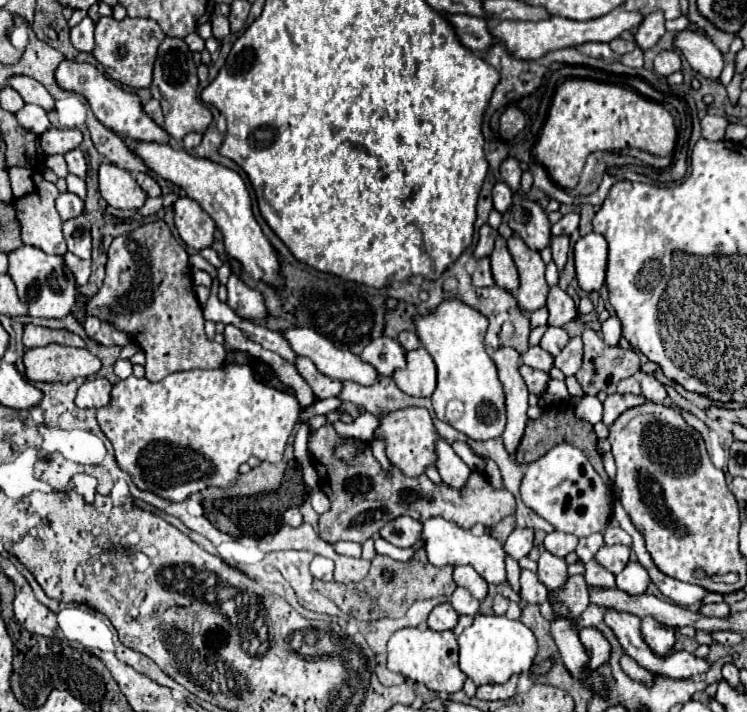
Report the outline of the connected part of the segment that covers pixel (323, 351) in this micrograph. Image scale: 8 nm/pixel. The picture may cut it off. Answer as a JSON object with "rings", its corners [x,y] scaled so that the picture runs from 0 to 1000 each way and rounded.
{"rings":[[[386,459],[375,462],[391,493],[404,501],[415,501],[428,524],[452,535],[477,535],[482,541],[498,541],[506,529],[503,518],[479,499],[447,487],[436,473],[428,473],[420,462]]]}

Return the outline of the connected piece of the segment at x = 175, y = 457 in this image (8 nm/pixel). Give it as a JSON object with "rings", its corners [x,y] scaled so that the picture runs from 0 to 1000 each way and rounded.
{"rings":[[[297,513],[295,518],[257,518],[228,524],[212,538],[179,527],[150,544],[147,566],[129,577],[137,608],[153,628],[155,650],[174,664],[182,684],[203,690],[225,704],[246,704],[254,692],[281,681],[305,684],[319,670],[319,653],[332,642],[372,650],[378,647],[383,619],[399,591],[404,572],[394,552],[359,544],[340,532],[332,513]]]}

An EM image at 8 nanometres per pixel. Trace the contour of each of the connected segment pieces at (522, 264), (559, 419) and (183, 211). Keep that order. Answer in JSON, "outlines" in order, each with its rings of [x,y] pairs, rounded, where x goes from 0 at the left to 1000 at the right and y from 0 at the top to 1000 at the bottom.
{"outlines":[[[[685,330],[680,336],[680,353],[688,361],[688,369],[696,383],[696,403],[691,409],[691,423],[701,437],[718,437],[731,426],[734,397],[728,392],[728,367],[723,355],[707,350],[696,333]]],[[[744,566],[744,569],[739,569],[739,574],[728,574],[728,580],[726,580],[723,588],[718,588],[718,591],[707,588],[701,614],[699,614],[699,619],[696,619],[693,631],[691,631],[691,650],[707,653],[707,650],[712,650],[712,647],[723,645],[731,633],[739,631],[736,619],[739,619],[739,625],[747,625],[747,622],[755,622],[755,619],[763,622],[763,625],[771,625],[774,631],[779,631],[779,633],[784,636],[784,642],[790,645],[793,656],[803,664],[803,670],[806,670],[809,676],[814,673],[814,667],[811,667],[811,662],[809,662],[809,653],[806,653],[806,639],[798,633],[798,619],[801,619],[801,614],[798,614],[795,603],[793,603],[793,597],[790,597],[787,591],[779,591],[779,588],[768,586],[768,577],[766,577],[766,569],[763,569],[763,566]]],[[[241,277],[233,285],[233,310],[244,338],[260,350],[273,350],[284,344],[286,336],[286,310],[270,291],[254,277]]]]}

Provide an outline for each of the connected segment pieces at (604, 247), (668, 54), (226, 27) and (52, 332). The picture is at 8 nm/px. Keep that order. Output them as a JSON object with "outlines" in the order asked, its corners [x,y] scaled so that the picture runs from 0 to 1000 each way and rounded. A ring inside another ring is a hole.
{"outlines":[[[[801,327],[776,333],[768,344],[768,369],[774,400],[784,409],[803,409],[814,375],[814,341]]],[[[886,72],[876,83],[876,100],[881,105],[894,108],[894,105],[910,100],[910,97],[913,97],[913,86],[910,86],[910,77],[905,72]]],[[[290,18],[285,24],[282,35],[285,51],[289,52],[289,55],[300,55],[300,52],[308,49],[308,34],[304,22]]],[[[35,456],[32,459],[32,485],[35,487],[54,487],[64,482],[80,482],[80,485],[94,485],[94,487],[112,487],[115,482],[88,465],[88,462],[64,462],[64,459],[51,459],[51,456]]]]}

